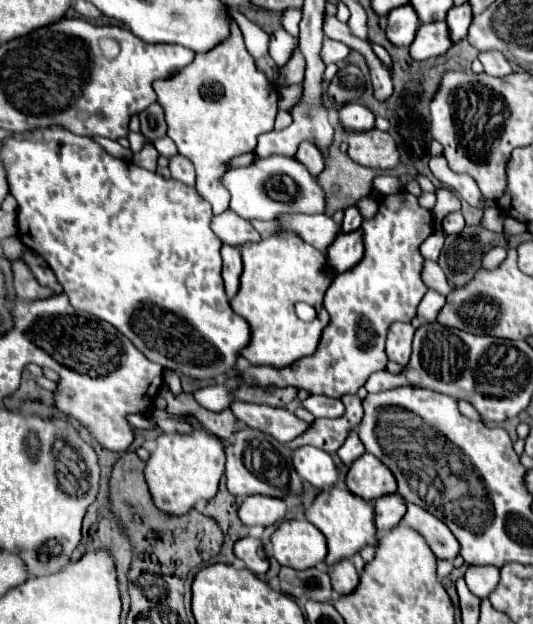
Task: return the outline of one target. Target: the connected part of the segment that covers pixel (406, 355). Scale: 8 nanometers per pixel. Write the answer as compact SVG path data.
M394 322L388 330L388 338L386 338L386 354L388 360L398 362L402 366L408 364L410 360L410 346L412 346L412 336L414 336L414 328L408 322Z

